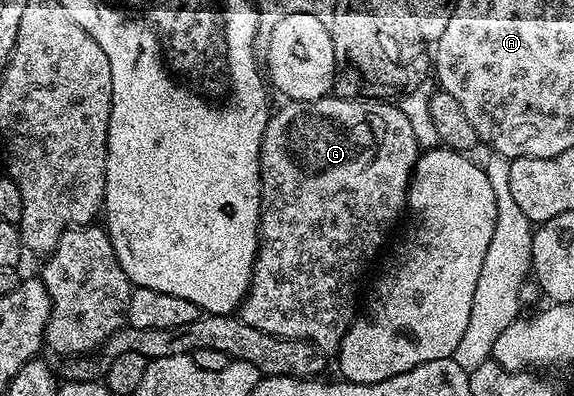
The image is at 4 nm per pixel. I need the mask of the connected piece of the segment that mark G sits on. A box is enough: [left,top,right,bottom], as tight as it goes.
[239,94,417,354]

